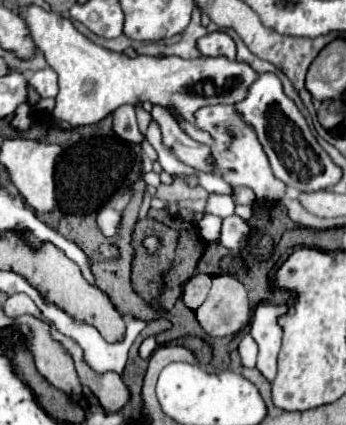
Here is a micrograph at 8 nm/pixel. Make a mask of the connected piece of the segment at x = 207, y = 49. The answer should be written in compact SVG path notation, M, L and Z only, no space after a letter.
M212 32L198 40L198 48L204 56L236 56L236 44L226 32Z

